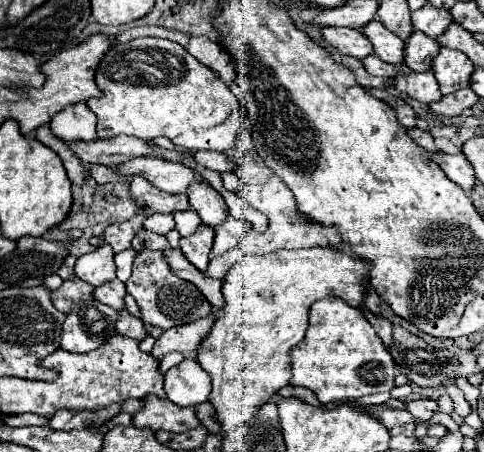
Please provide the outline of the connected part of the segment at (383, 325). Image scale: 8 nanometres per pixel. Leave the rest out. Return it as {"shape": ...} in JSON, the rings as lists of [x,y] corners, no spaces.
{"shape":[[[360,305],[360,309],[364,311],[366,319],[374,325],[374,329],[376,329],[376,333],[380,335],[380,339],[384,341],[384,345],[390,345],[390,341],[392,341],[392,323],[390,323],[388,319],[384,319],[384,317],[380,317],[380,315],[374,315],[372,311],[364,309],[364,305]]]}

